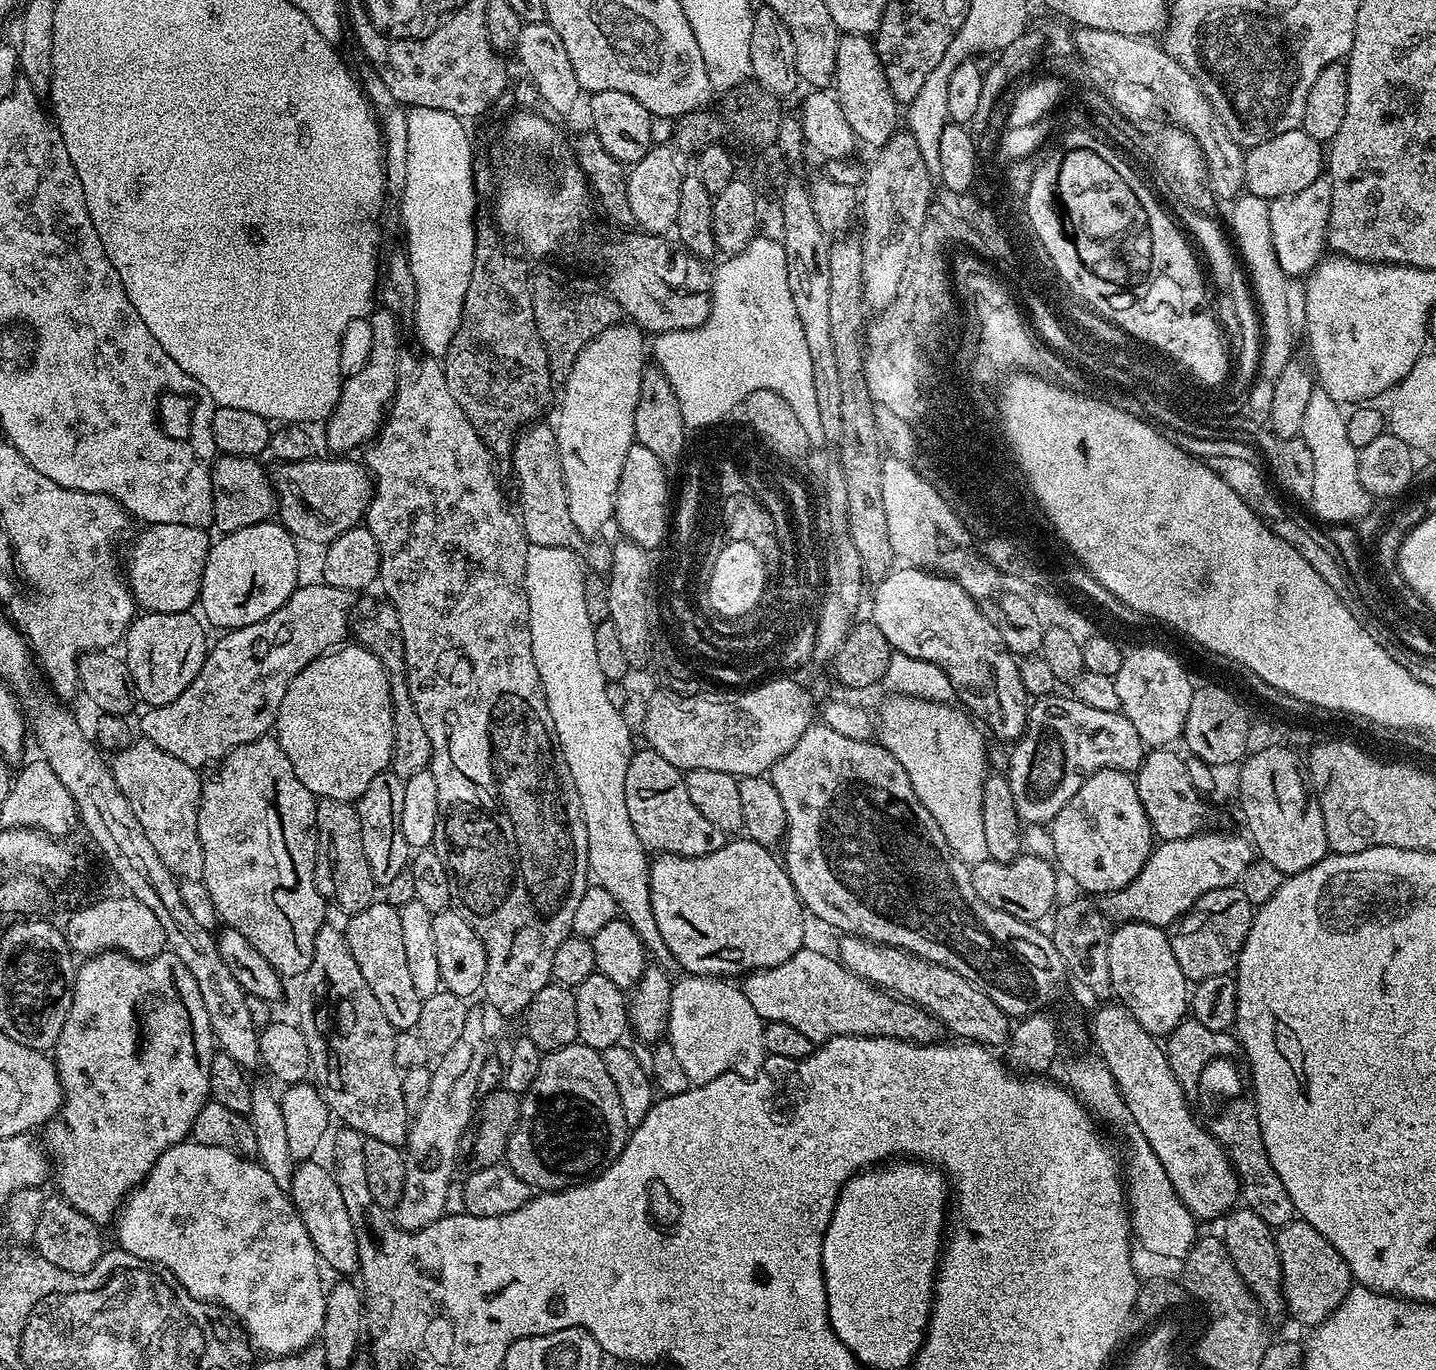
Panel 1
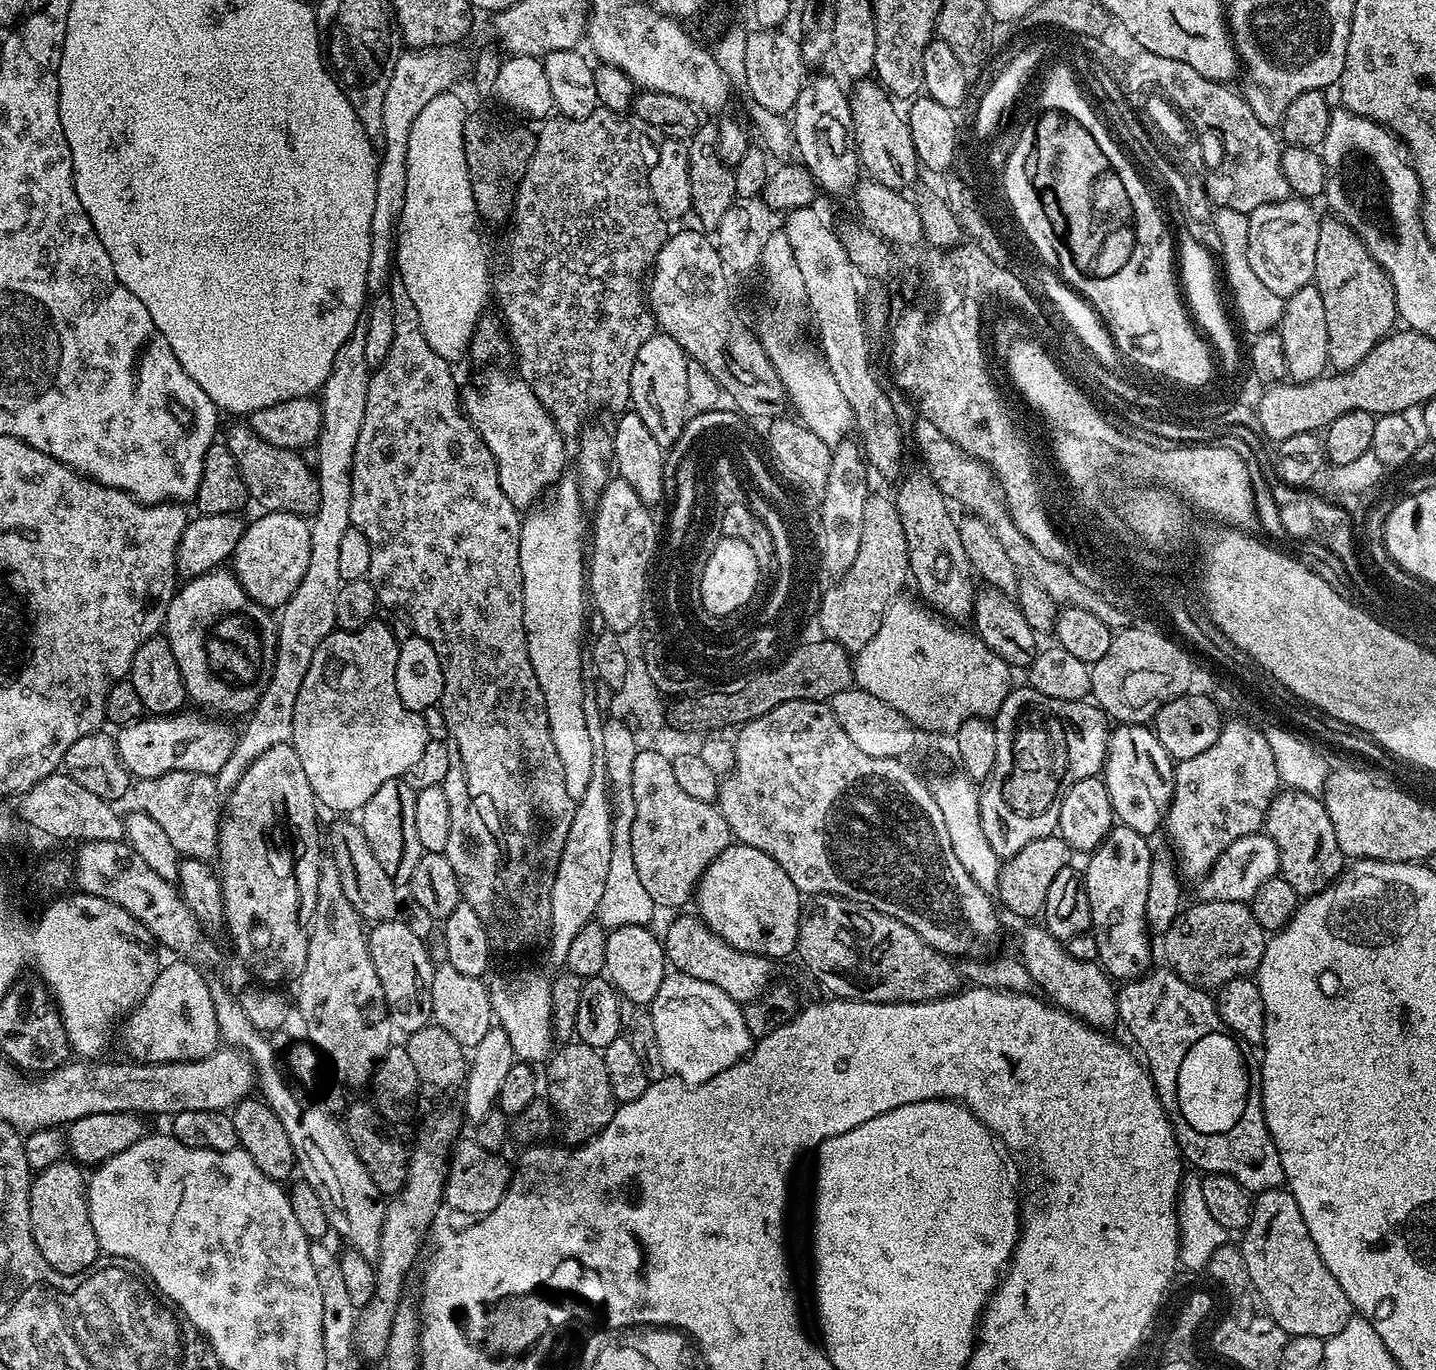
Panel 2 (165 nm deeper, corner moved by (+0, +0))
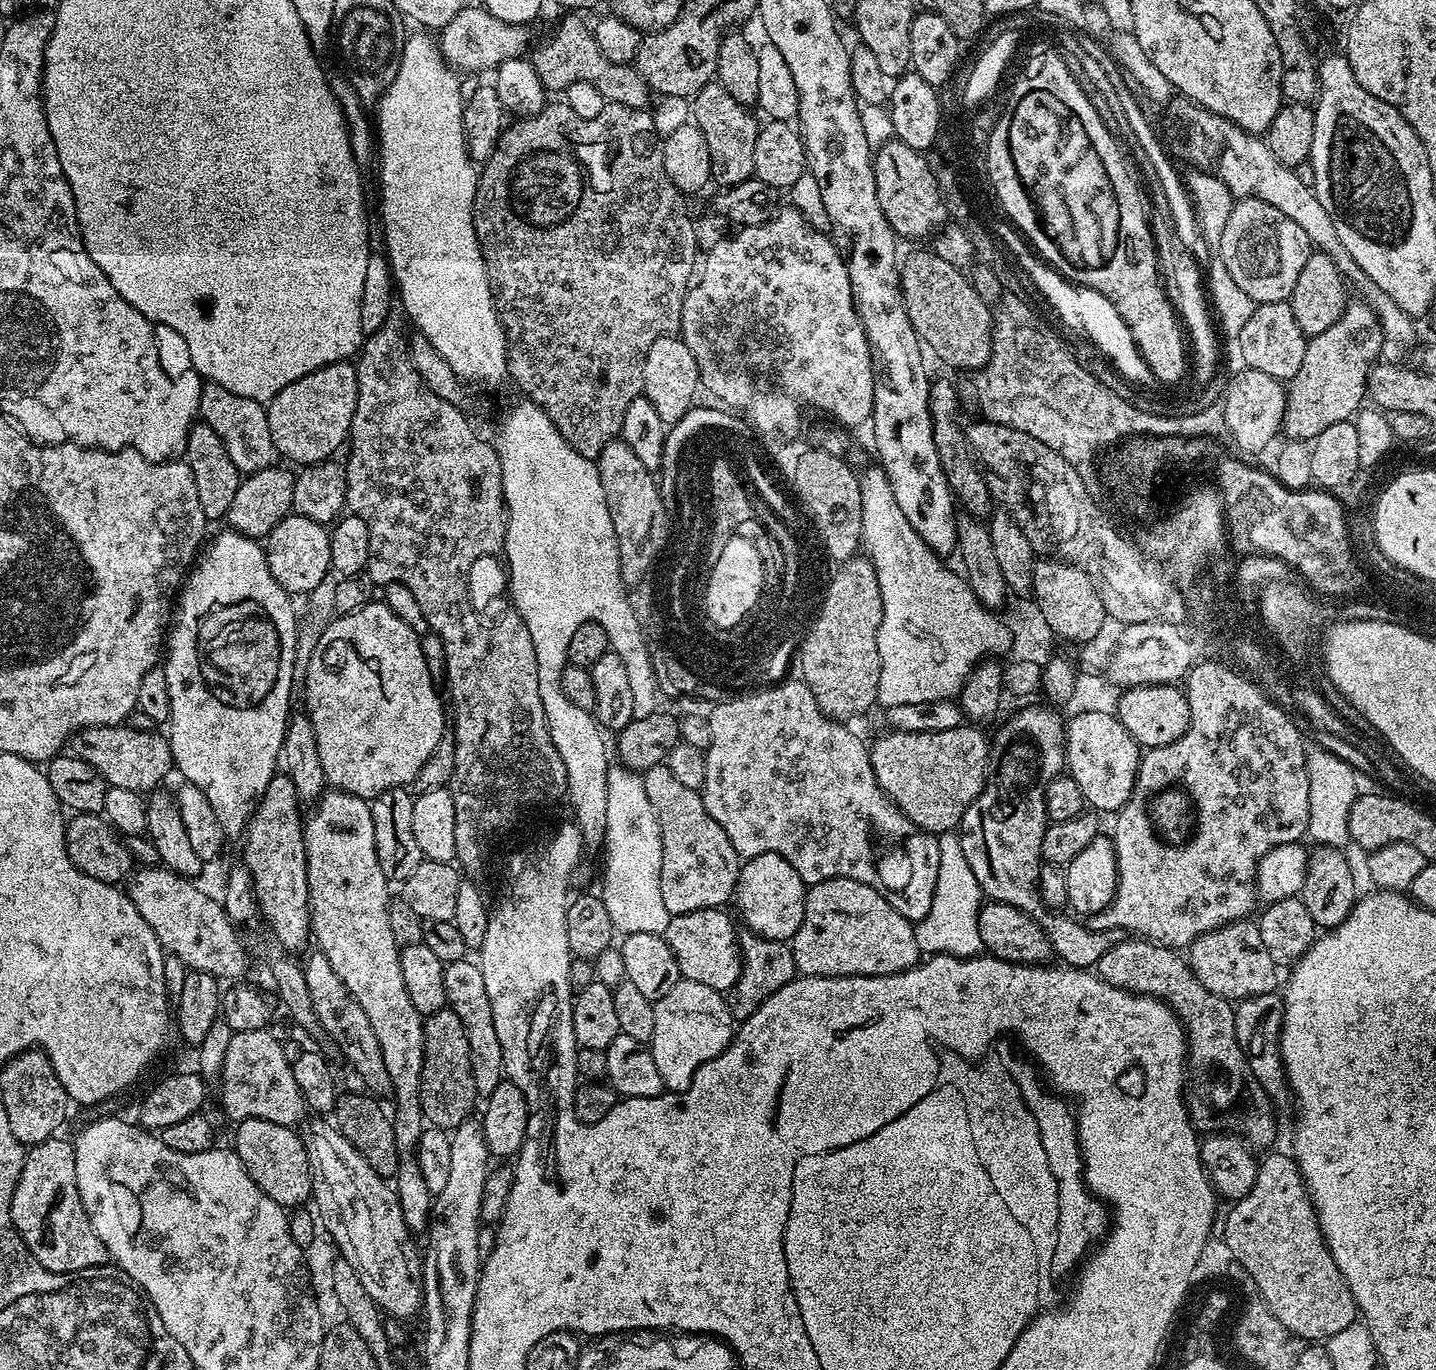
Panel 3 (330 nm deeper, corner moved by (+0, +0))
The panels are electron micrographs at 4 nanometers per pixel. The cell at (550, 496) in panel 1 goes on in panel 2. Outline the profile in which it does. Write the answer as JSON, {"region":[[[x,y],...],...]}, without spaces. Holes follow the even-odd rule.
{"region":[[[500,370],[486,373],[477,384],[462,392],[464,415],[476,427],[476,433],[482,442],[486,442],[490,454],[494,454],[506,498],[521,510],[531,509],[545,493],[555,489],[568,464],[568,448],[564,445],[567,444],[566,438],[558,426],[554,426],[544,407],[531,402],[528,390],[527,382],[517,382],[507,371]]]}

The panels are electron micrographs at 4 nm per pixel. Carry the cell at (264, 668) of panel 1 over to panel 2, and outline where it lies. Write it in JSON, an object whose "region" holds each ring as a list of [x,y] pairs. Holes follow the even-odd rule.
{"region":[[[181,710],[171,716],[148,714],[139,720],[135,720],[133,724],[123,725],[115,733],[116,749],[126,766],[126,770],[133,778],[136,780],[158,778],[162,774],[170,774],[171,772],[197,772],[198,774],[215,777],[216,772],[222,770],[226,758],[230,758],[230,754],[234,750],[237,733],[234,728],[232,732],[231,726],[228,725],[231,723],[225,722],[215,715],[205,714],[200,710],[192,710],[196,712],[188,711]]]}

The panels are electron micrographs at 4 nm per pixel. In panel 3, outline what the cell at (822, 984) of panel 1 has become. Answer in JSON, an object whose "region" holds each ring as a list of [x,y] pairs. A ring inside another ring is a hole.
{"region":[[[703,908],[690,910],[690,914],[673,916],[662,935],[674,954],[674,962],[678,962],[683,979],[702,982],[702,986],[710,986],[721,994],[727,994],[732,989],[740,973],[740,946],[738,928],[732,925],[724,910]]]}

